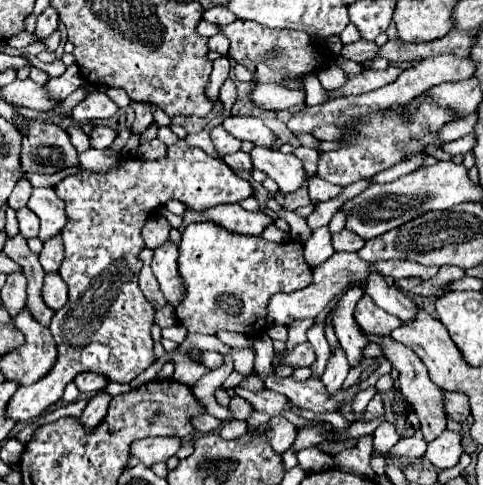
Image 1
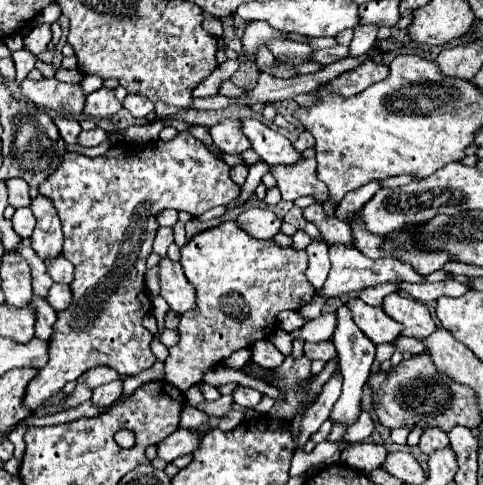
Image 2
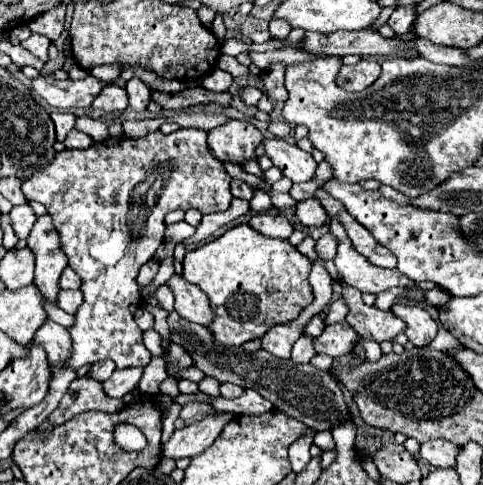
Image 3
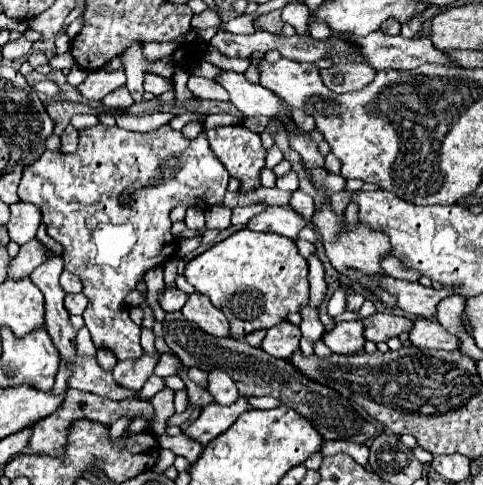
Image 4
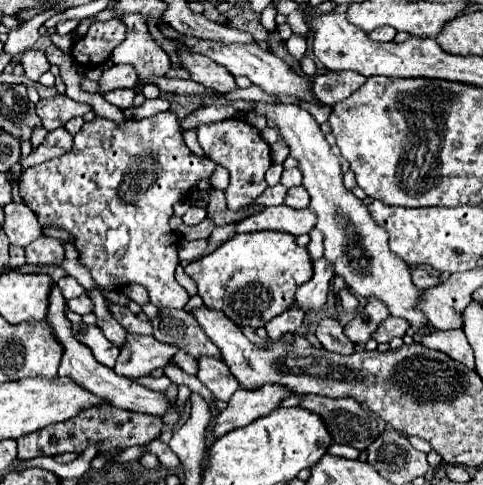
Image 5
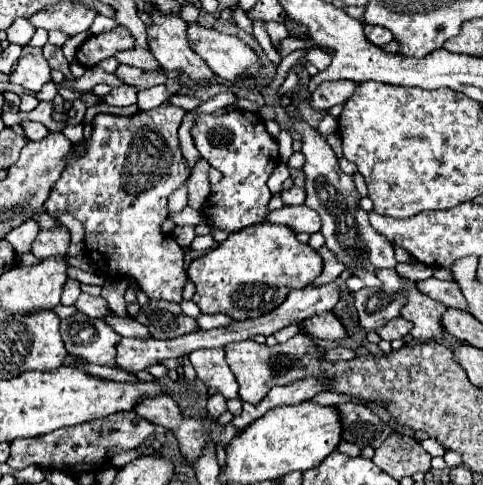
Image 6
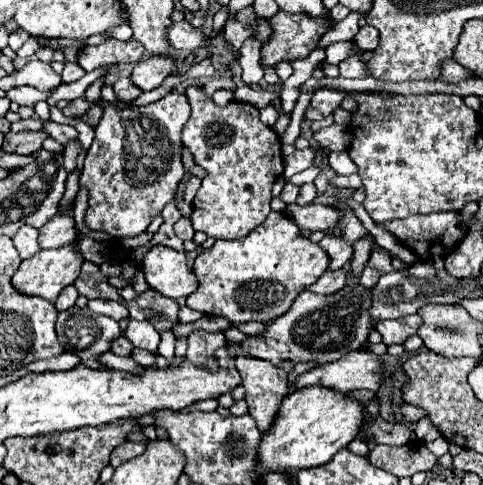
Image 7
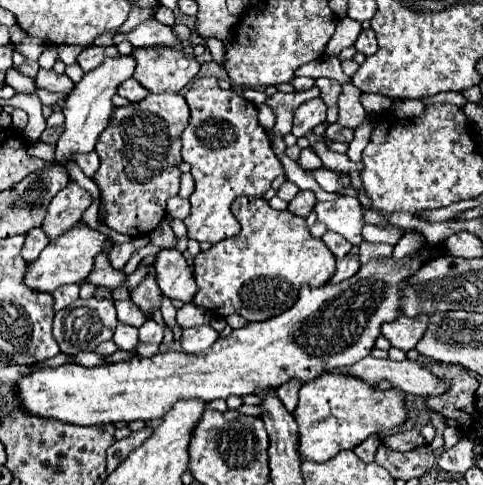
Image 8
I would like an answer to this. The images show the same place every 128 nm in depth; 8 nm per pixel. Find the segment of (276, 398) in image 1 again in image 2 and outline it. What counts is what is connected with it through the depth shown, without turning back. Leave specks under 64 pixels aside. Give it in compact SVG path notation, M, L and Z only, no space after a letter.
M244 386L236 388L236 392L234 392L232 396L234 396L234 402L240 404L240 406L244 406L244 408L254 408L254 406L258 406L260 400L264 398L264 394L260 394L258 390L244 388Z

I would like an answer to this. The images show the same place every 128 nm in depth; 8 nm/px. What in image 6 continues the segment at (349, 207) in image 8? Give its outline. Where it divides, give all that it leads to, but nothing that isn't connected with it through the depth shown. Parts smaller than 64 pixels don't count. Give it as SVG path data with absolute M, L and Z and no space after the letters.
M282 206L280 210L274 210L266 216L264 222L270 224L282 224L292 228L294 232L308 232L314 234L320 230L320 216L318 212L302 206Z

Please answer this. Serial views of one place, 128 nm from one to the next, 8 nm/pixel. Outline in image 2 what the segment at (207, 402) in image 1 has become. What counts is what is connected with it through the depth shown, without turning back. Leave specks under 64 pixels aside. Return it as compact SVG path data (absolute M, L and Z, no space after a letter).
M196 384L196 386L188 388L188 392L186 392L186 402L188 402L190 406L194 406L194 408L206 402L206 400L204 400L204 394L202 394L202 390L200 390L200 386L202 386L202 384Z

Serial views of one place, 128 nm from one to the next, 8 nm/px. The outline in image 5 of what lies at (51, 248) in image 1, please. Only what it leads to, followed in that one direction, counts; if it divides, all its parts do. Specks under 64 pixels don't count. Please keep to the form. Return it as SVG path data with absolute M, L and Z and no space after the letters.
M64 276L64 278L60 278L60 280L58 280L58 286L60 286L60 290L62 290L62 294L64 294L66 300L76 298L76 296L82 296L82 294L86 292L86 290L84 290L72 276Z

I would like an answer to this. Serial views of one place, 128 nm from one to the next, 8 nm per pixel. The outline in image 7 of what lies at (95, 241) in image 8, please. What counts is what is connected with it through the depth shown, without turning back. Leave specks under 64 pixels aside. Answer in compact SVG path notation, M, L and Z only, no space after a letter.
M62 246L56 250L40 250L32 258L22 260L22 266L12 276L12 286L24 296L40 296L48 302L54 302L62 292L62 288L78 278L82 262L84 262L82 254L74 252L72 246Z

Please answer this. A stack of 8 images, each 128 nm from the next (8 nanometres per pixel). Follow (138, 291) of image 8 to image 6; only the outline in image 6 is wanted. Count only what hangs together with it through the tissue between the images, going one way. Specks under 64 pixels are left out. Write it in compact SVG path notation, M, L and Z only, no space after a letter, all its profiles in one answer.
M150 300L146 306L140 308L136 316L140 324L144 324L152 338L178 338L188 332L196 332L198 324L194 318L184 316L180 304L174 302L154 302Z

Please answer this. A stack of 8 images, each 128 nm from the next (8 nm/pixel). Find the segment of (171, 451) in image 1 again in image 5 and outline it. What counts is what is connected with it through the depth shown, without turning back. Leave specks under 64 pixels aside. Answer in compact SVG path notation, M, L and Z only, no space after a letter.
M266 384L264 388L256 388L256 390L240 388L230 398L228 406L218 412L214 424L208 426L206 432L212 434L214 438L220 438L230 430L246 426L256 418L272 412L278 406L278 402L286 396L290 396L290 390L284 386Z

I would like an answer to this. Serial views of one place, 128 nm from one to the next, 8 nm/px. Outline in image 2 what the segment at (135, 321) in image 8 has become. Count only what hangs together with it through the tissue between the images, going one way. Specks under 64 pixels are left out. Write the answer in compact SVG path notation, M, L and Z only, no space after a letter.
M52 284L50 290L48 290L48 296L46 296L48 304L60 312L60 310L66 310L68 304L72 302L72 292L70 292L70 286L68 284Z

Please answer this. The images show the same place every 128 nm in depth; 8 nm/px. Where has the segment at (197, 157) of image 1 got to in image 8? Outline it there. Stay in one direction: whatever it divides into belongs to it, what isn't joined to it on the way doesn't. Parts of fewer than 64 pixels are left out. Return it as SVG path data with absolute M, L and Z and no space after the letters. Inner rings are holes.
M178 92L148 94L142 102L128 104L124 108L114 108L108 128L98 136L96 154L100 156L100 168L94 174L94 182L102 192L104 224L128 236L146 234L154 230L166 214L166 200L178 194L180 188L180 134L188 126L188 102ZM160 250L154 260L156 282L164 296L190 302L198 290L186 258L178 250Z

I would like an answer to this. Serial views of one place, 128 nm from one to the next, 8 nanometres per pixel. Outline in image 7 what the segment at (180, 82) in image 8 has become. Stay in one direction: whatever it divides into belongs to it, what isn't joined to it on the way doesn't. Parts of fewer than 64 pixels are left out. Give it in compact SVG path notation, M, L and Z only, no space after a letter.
M152 56L148 60L138 62L138 66L134 66L132 70L132 80L134 84L146 92L146 90L154 90L162 84L162 80L174 70L174 60L172 58L164 58L164 56Z

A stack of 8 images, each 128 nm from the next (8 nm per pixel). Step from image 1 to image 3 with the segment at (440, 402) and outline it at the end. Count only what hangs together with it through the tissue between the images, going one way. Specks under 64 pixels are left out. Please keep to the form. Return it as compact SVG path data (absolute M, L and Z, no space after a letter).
M430 440L420 446L420 456L432 466L442 466L442 468L454 466L456 454L458 454L458 448L448 440Z

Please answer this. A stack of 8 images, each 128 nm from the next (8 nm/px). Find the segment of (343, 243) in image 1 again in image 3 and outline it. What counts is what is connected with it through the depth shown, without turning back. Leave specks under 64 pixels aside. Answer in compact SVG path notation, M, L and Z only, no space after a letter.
M308 198L308 200L296 204L296 218L306 228L310 228L310 226L320 228L320 226L326 224L326 212L320 206L320 202L314 200L314 198Z

